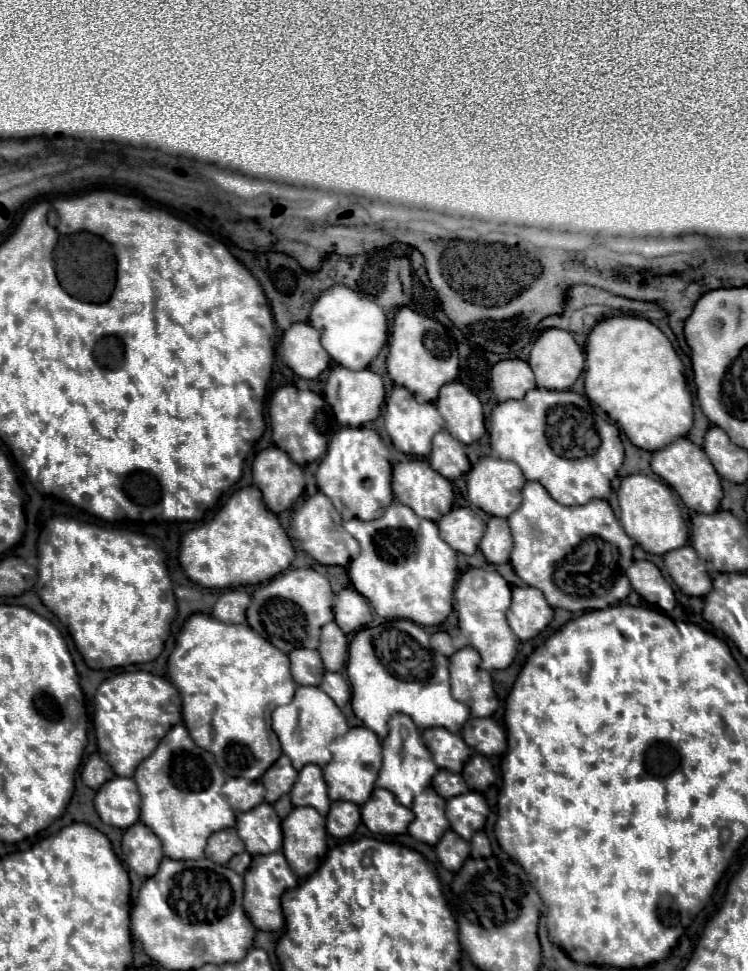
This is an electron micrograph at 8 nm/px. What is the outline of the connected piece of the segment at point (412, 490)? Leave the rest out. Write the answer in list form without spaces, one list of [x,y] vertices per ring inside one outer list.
[[[407,460],[399,462],[393,468],[393,494],[401,504],[407,504],[415,510],[417,516],[437,522],[445,512],[451,510],[453,504],[453,486],[447,478],[435,472],[427,460]]]

